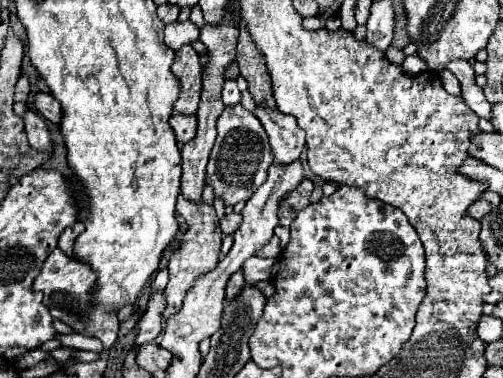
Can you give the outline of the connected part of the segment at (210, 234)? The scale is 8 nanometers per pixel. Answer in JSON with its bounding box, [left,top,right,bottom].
[163,197,223,319]

